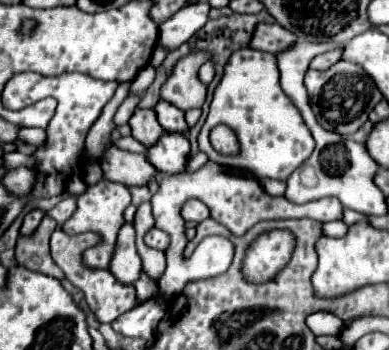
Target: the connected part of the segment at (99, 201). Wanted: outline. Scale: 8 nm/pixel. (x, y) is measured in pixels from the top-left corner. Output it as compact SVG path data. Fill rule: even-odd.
M99 180L97 184L89 186L79 198L77 198L77 210L75 214L63 224L63 232L67 234L81 234L81 232L95 232L99 234L99 244L95 248L85 250L83 260L89 268L107 268L109 260L113 256L113 248L115 248L115 240L117 240L117 232L123 226L123 210L129 206L131 202L131 194L127 190L127 186L111 182L111 180Z

